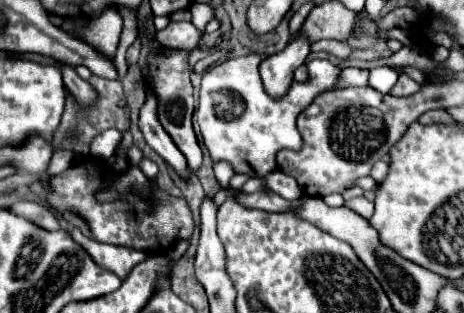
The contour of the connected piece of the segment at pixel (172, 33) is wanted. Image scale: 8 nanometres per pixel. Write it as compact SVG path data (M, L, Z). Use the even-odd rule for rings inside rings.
M170 21L170 25L162 31L158 31L158 41L164 45L164 47L170 47L170 49L196 49L198 43L202 39L202 33L200 29L194 25L194 23L174 23Z

